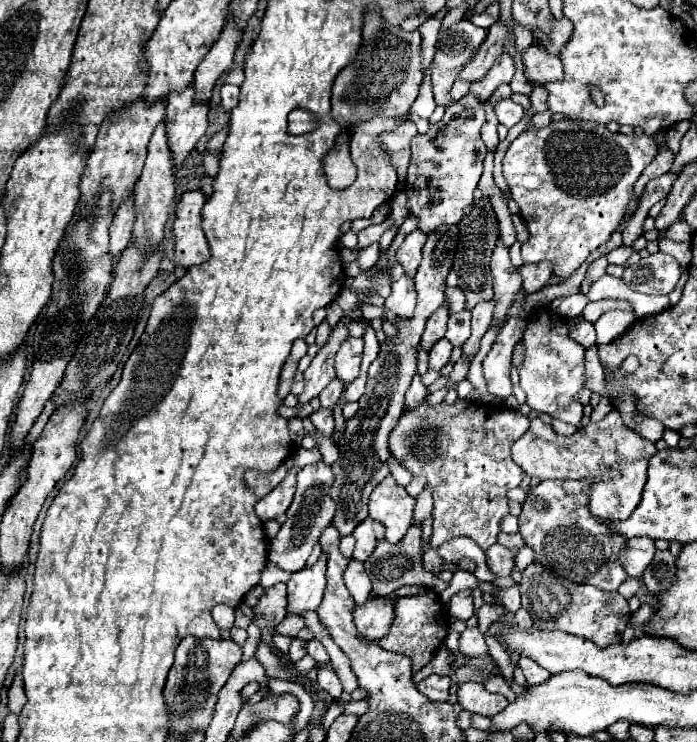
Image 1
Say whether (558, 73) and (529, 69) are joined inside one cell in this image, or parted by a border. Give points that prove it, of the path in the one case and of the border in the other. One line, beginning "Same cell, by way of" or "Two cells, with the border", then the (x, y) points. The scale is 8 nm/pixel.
Same cell, by way of (534, 73)

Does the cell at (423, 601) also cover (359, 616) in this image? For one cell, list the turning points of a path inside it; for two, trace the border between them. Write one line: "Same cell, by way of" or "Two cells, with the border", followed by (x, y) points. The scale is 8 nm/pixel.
Two cells, with the border (377, 643), (390, 630), (390, 626), (395, 618), (396, 602), (404, 596), (417, 594), (421, 587)

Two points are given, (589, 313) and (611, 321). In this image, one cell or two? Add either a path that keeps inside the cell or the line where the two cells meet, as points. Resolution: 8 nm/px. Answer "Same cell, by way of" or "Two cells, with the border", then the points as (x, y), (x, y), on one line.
Two cells, with the border (593, 323), (596, 323), (602, 317), (602, 314), (605, 314), (609, 311), (633, 312)

